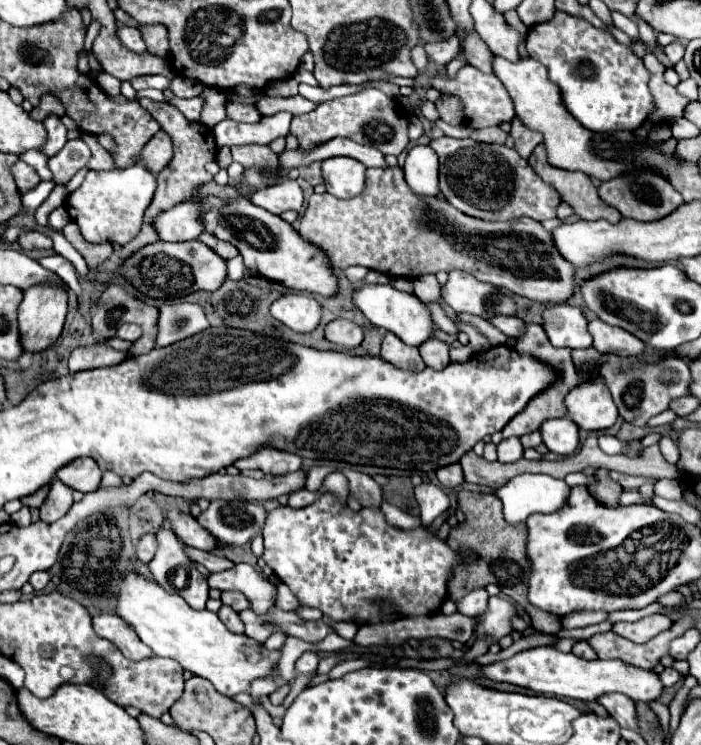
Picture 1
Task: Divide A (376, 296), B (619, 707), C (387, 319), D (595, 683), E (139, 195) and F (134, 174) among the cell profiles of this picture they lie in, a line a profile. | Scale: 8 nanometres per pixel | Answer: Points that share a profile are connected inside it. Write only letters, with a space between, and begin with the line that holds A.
A C
B
D
E F

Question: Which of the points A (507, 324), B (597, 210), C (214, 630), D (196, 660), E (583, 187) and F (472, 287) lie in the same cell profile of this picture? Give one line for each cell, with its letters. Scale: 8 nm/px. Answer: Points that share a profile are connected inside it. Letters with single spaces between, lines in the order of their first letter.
A
B E
C D
F

